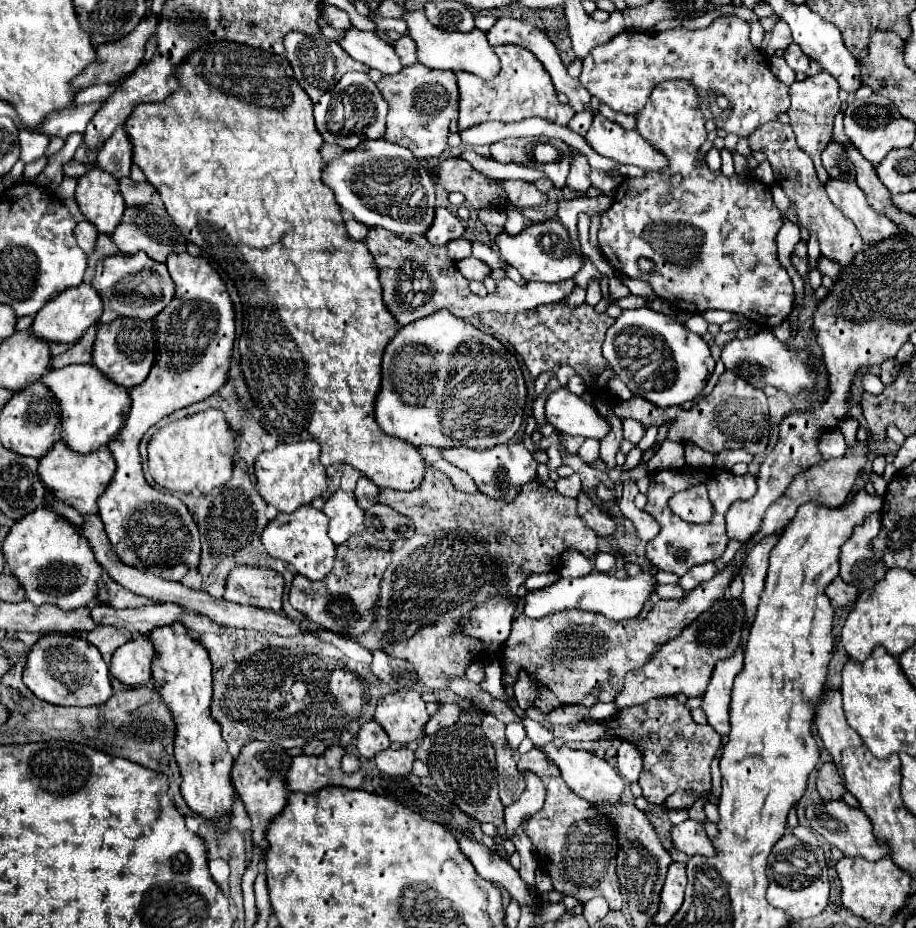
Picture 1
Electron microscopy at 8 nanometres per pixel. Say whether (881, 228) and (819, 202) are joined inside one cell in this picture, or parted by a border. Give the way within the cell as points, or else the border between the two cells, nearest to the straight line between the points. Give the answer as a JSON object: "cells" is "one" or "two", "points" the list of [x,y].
{"cells":"two","points":[[825,186],[831,203],[834,203],[835,207],[840,209],[845,217],[853,221],[866,246]]}

